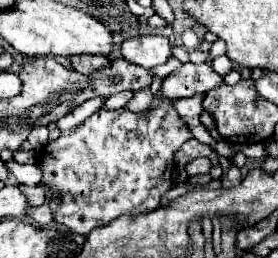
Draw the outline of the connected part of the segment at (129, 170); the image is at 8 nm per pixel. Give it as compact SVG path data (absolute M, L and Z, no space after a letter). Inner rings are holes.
M183 64L181 70L169 74L161 92L153 96L147 112L131 112L129 108L107 110L101 106L91 118L73 130L49 142L37 164L43 172L41 186L59 198L53 220L67 226L75 234L87 236L93 228L101 228L123 214L153 212L163 194L173 186L173 154L187 142L191 132L175 110L175 100L205 94L223 84L209 64Z

